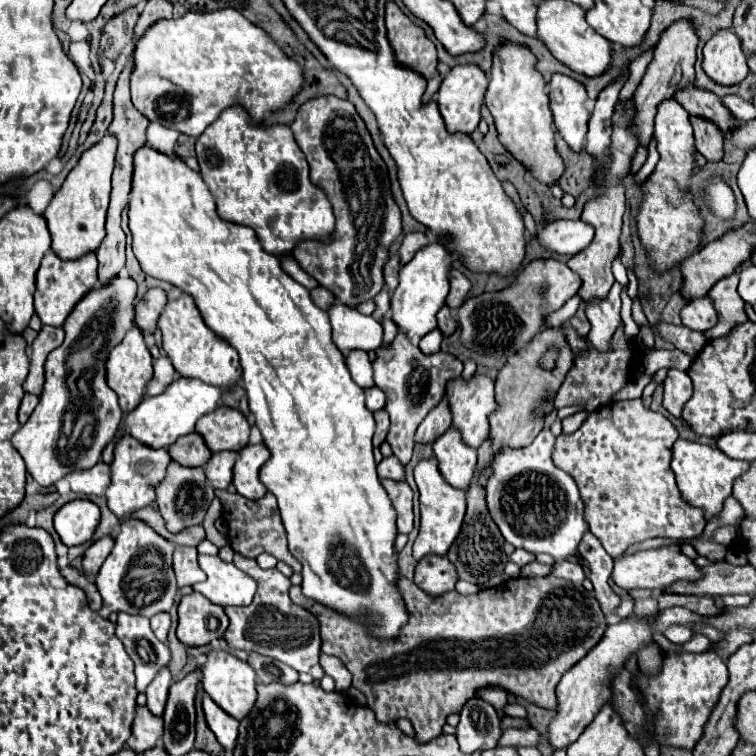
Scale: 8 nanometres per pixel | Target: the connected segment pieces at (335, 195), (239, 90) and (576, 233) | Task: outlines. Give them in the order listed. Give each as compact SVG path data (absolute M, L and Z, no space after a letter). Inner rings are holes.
M319 96L305 102L291 130L309 162L311 182L327 194L337 220L335 234L327 244L305 240L295 248L295 260L341 304L357 308L381 292L389 246L401 234L401 214L391 196L385 162L349 100Z
M223 8L223 10L215 10L215 12L189 12L181 18L175 18L175 20L159 20L157 24L153 24L145 34L143 38L137 42L137 48L135 48L135 70L131 74L131 96L133 96L133 104L139 112L143 112L149 120L157 120L161 122L163 126L167 128L173 128L173 130L179 130L181 134L187 134L187 136L195 136L199 138L203 134L203 130L219 118L219 114L229 108L229 106L243 106L249 116L251 116L251 124L259 124L265 120L265 114L267 112L277 112L277 110L283 110L285 106L289 106L293 102L293 98L303 90L303 84L305 84L305 70L303 66L299 66L295 60L291 60L273 40L271 36L261 30L259 26L251 24L247 18L243 18L235 8Z
M555 220L539 230L537 240L553 252L573 256L587 248L593 236L593 226L583 220Z

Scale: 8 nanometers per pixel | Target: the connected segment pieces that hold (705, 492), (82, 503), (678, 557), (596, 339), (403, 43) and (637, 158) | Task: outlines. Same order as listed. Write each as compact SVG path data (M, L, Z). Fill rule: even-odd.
M677 440L675 446L673 446L671 468L675 472L679 492L685 496L687 504L691 504L695 508L701 508L703 514L705 514L705 520L709 522L709 520L713 520L715 516L721 514L723 502L731 494L735 478L739 478L743 472L747 472L749 462L733 460L733 458L725 456L723 452L719 452L717 448L711 448L711 446L705 446L705 444L699 444L699 442Z
M71 500L55 514L55 530L65 546L79 546L91 540L99 516L97 504L89 500Z
M665 546L659 550L639 550L635 554L623 554L613 562L611 578L619 588L649 588L649 590L661 590L673 584L675 580L697 580L701 576L699 568L683 556L679 546Z
M613 284L605 300L593 300L587 304L587 318L591 322L591 332L587 334L589 346L593 350L611 348L611 336L621 326L621 284Z
M387 2L387 6L385 6L385 28L387 28L387 40L389 40L391 48L393 48L395 58L399 60L399 64L405 66L405 68L411 68L411 70L419 72L427 80L427 90L423 94L423 102L425 104L431 102L433 96L435 96L435 92L441 86L441 76L437 72L437 50L435 50L435 44L425 36L425 32L419 26L415 26L399 10L399 6L395 2Z
M638 146L637 151L632 159L631 170L629 174L635 174L643 166L648 156L648 150L644 146Z

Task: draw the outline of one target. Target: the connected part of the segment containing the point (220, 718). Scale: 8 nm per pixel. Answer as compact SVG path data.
M205 694L203 696L203 712L205 712L205 720L207 720L207 726L209 730L215 734L217 742L227 748L227 750L233 750L235 746L235 740L237 740L237 728L239 728L239 722L231 716L227 716L221 708L217 708L217 704Z

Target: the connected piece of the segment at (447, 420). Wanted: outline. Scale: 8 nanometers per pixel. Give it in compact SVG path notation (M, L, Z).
M447 396L425 416L425 420L419 424L415 440L421 444L435 442L447 428L451 426L451 410L447 404Z

